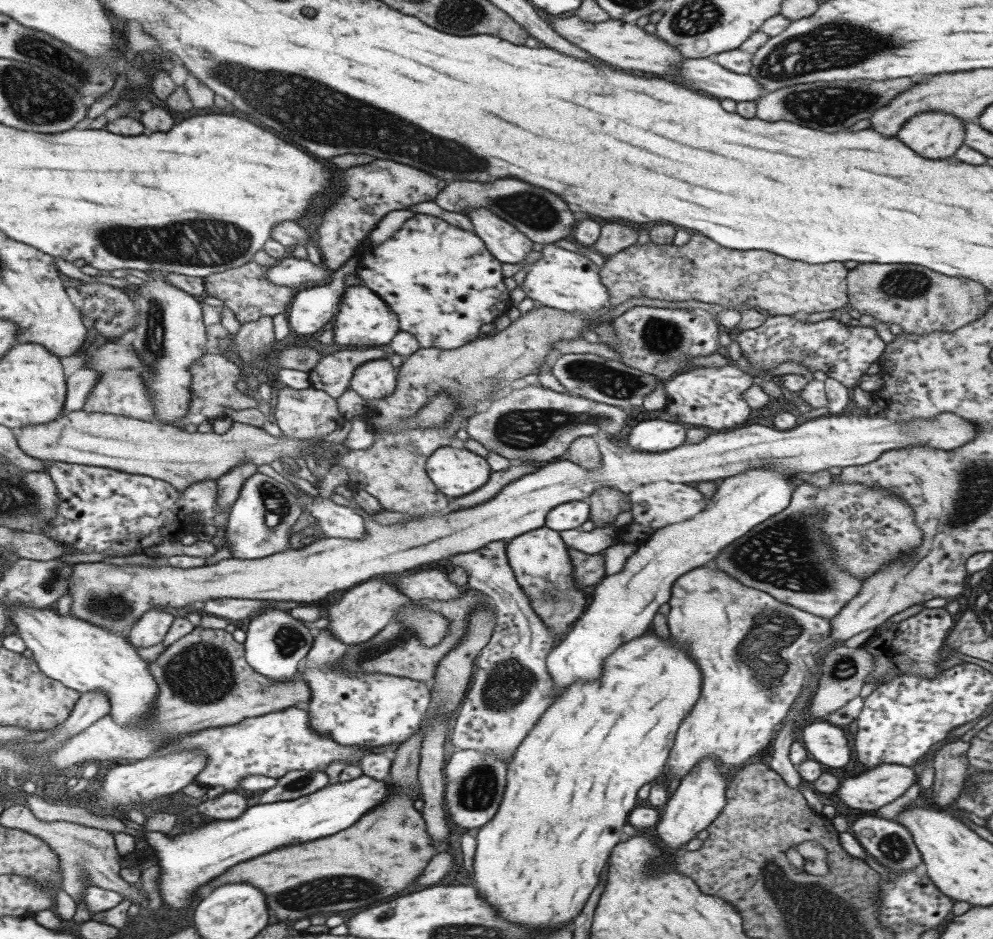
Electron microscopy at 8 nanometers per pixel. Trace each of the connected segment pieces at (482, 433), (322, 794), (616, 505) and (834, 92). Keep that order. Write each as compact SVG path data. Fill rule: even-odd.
M537 384L514 390L506 398L494 400L486 412L469 417L466 430L469 438L503 458L517 463L533 462L544 465L544 462L547 464L553 458L565 455L576 438L615 435L627 425L626 420L627 414L621 407L553 392L552 389Z
M364 773L350 781L328 784L326 787L296 798L270 804L258 803L244 811L234 820L201 818L194 821L194 827L187 832L168 835L159 831L147 831L143 825L126 819L123 823L129 828L145 833L158 865L161 867L160 894L166 905L174 910L190 905L196 890L204 884L224 875L234 864L248 858L260 856L274 848L308 843L324 836L332 836L354 823L382 804L392 792L392 785L386 779L378 780Z
M608 485L596 488L587 500L591 512L589 520L594 523L595 528L605 528L613 524L616 521L616 514L631 511L633 507L628 493Z
M916 74L914 78L892 78L892 80L834 80L794 84L760 97L757 100L756 116L770 122L788 120L824 132L838 132L850 128L858 120L870 118L874 110L884 108L884 104L896 98L900 92L910 90L914 82L922 82L928 78L930 76Z

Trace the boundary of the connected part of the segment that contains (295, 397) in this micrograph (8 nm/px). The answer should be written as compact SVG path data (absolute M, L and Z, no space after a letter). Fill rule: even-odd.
M281 386L278 396L276 396L274 416L276 417L275 424L280 427L284 435L298 439L325 438L329 432L340 428L342 423L336 400L312 387L300 391Z

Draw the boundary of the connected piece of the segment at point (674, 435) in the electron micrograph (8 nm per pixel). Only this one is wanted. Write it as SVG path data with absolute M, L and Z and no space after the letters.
M656 415L652 420L638 422L628 434L628 449L635 452L667 452L685 444L687 428L685 424L663 420Z

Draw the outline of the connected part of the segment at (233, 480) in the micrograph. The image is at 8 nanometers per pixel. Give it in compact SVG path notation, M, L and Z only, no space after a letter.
M252 463L238 464L224 476L216 479L218 484L218 508L231 508L239 496L244 481L257 472L258 466Z

